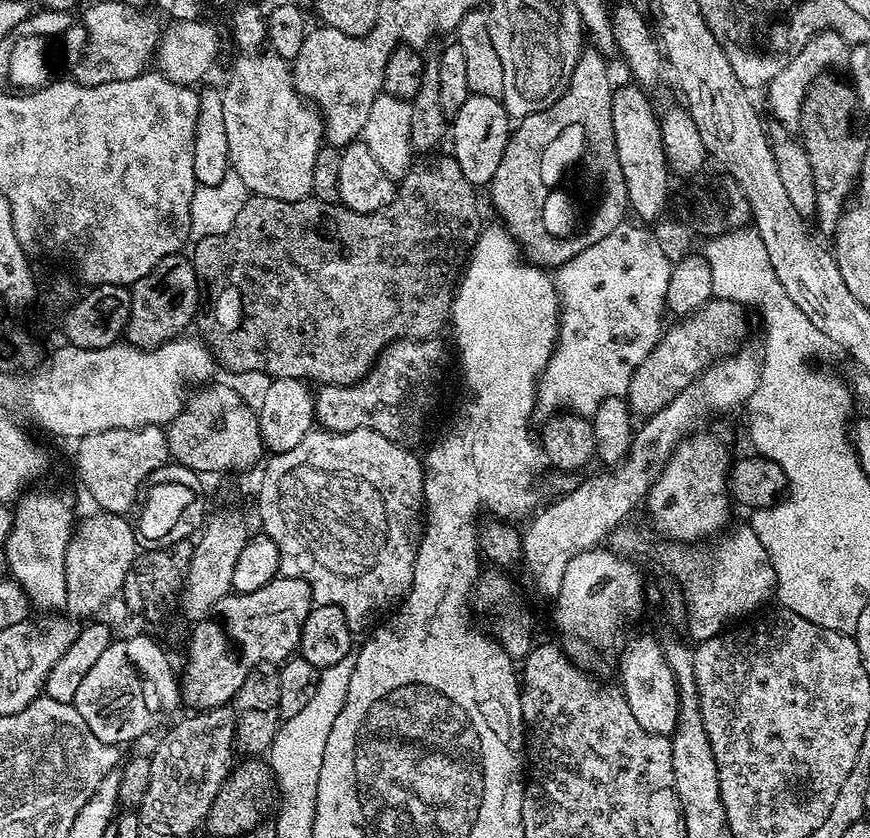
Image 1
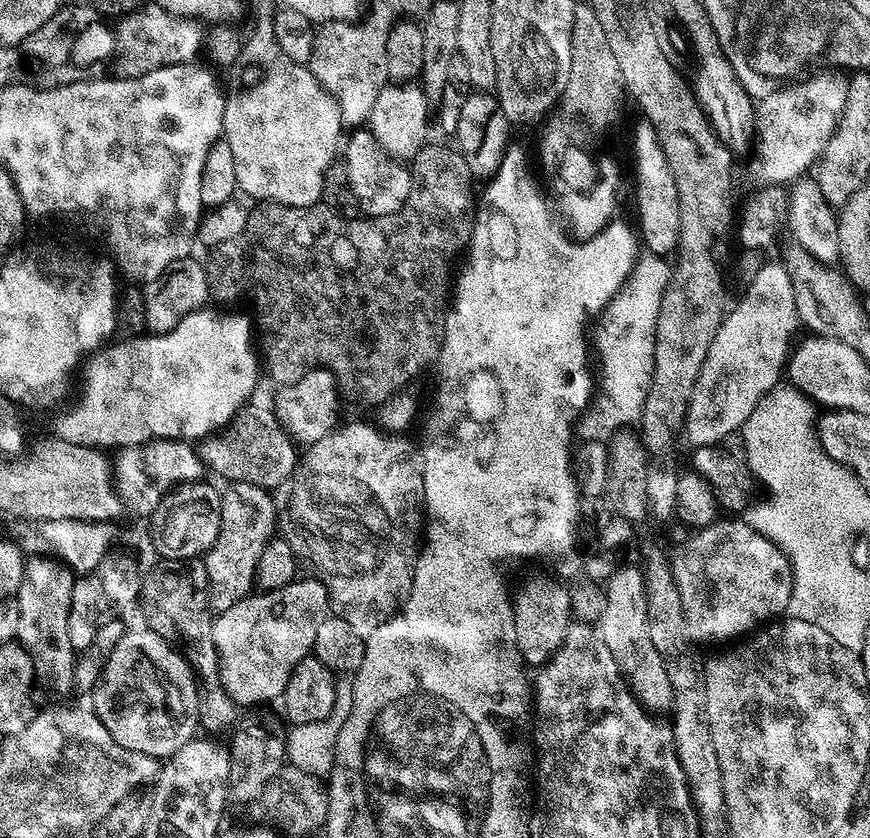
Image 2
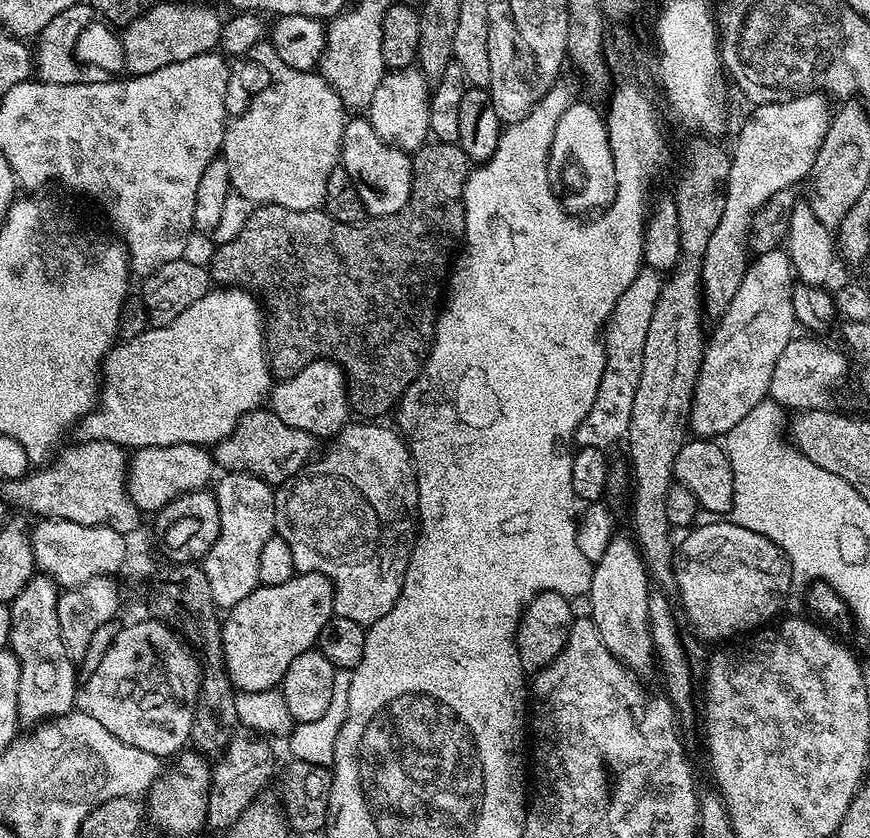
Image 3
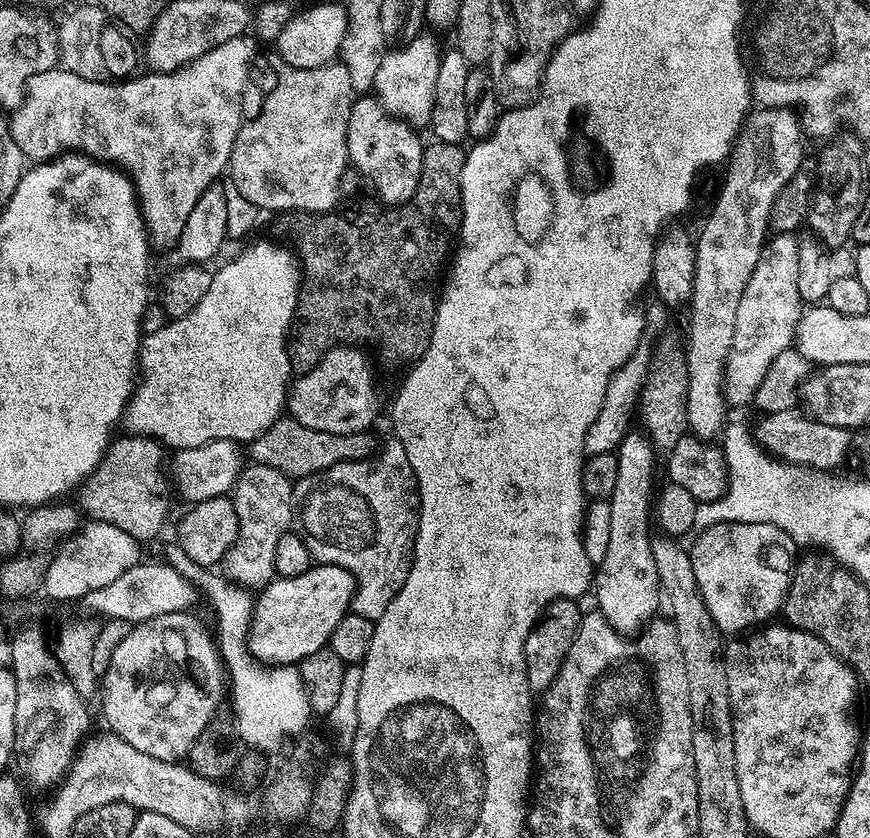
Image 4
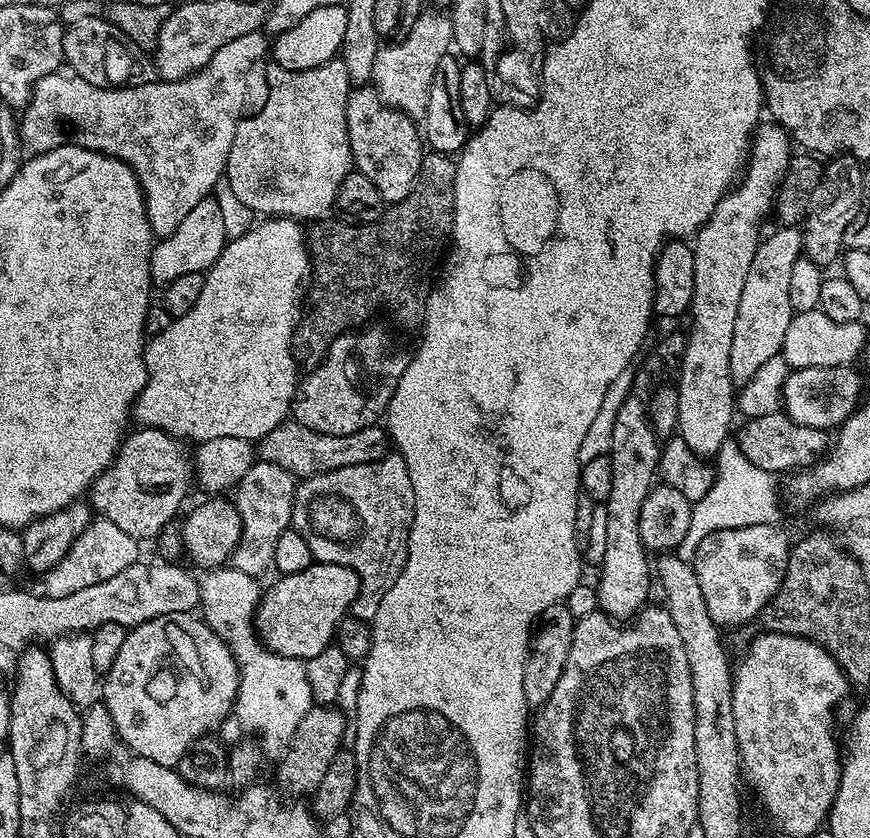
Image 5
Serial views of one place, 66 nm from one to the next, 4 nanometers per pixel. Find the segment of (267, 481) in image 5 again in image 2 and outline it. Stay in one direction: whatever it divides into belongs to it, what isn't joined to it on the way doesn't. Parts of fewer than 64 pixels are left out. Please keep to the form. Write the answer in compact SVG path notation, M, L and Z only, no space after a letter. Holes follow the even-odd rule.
M241 480L229 483L220 492L220 529L202 560L208 567L206 592L213 609L223 610L243 600L254 588L258 554L273 539L276 525L274 500L265 489Z

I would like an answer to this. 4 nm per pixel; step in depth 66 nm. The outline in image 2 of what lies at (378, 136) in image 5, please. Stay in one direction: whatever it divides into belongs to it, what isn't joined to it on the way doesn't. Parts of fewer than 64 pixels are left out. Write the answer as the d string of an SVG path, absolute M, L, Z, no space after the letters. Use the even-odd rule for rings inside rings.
M356 130L351 133L352 137L347 140L342 148L342 163L346 170L346 178L348 179L348 190L351 199L356 200L356 204L361 208L365 217L385 216L386 214L394 214L398 210L402 210L402 206L406 202L406 198L410 194L410 182L412 181L411 171L403 163L393 162L383 151L376 145L376 139L372 133L367 130Z

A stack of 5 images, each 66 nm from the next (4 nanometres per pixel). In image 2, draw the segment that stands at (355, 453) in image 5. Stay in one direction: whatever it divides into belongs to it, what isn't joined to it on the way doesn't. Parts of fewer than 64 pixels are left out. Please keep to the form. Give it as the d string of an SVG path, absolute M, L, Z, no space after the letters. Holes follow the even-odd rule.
M259 396L255 397L256 408L245 406L237 409L223 431L209 435L201 443L205 444L198 448L198 455L204 461L205 469L212 471L213 468L224 482L241 480L265 490L274 490L292 473L298 459L298 448L284 435L276 421L273 397Z

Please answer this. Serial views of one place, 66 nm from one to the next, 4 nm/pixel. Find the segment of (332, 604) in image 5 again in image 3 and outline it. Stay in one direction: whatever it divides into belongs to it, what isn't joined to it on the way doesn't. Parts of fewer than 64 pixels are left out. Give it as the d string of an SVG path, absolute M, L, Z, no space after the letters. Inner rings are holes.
M315 570L305 571L305 576L303 574L297 574L286 582L282 582L278 586L258 586L252 591L252 593L246 598L242 598L242 602L235 604L231 610L227 613L228 616L223 617L222 627L220 629L220 637L222 638L222 646L224 647L224 666L228 670L228 676L232 679L232 687L239 690L240 692L270 692L273 691L287 675L287 667L290 666L294 658L298 658L302 655L304 651L311 649L313 645L317 643L322 634L322 630L326 626L326 622L331 620L334 613L332 610L332 598L334 595L334 589L332 587L332 581L324 575L323 572L318 572Z

